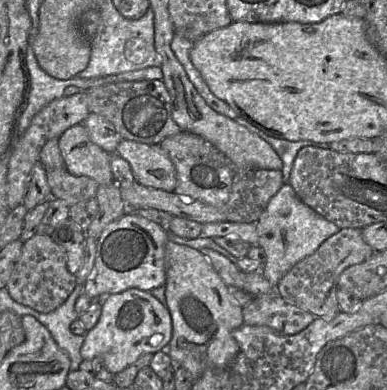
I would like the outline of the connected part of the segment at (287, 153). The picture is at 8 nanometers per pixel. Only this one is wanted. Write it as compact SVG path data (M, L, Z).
M237 117L234 119L238 124L242 125L252 133L258 135L263 140L268 142L279 155L283 162L283 167L281 169L283 180L285 183L289 183L289 177L294 165L295 158L299 150L306 146L314 146L323 149L330 149L328 143L318 143L310 140L300 140L300 141L289 141L285 139L275 138L268 135L263 130L260 130L253 124L251 124L247 119Z

